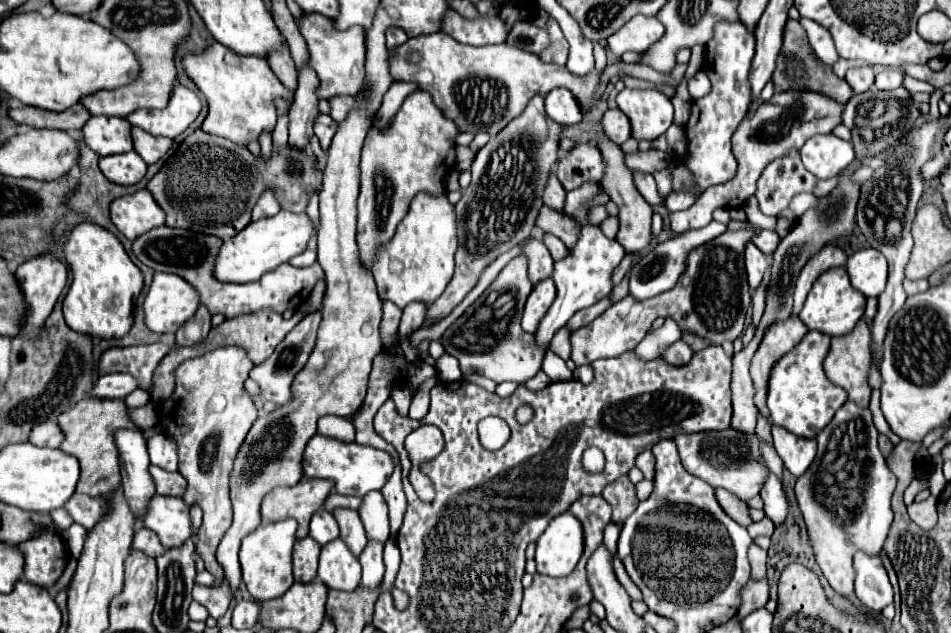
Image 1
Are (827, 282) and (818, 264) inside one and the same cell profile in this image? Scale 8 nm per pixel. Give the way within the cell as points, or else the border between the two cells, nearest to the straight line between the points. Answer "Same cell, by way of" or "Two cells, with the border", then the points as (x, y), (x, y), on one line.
Two cells, with the border (799, 318), (800, 311), (802, 311), (808, 293), (812, 290), (816, 279), (830, 269), (845, 267)

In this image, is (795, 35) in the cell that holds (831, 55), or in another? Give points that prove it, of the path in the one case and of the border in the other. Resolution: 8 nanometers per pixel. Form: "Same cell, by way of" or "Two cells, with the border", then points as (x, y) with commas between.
Two cells, with the border (799, 21), (804, 26), (810, 45), (818, 59), (823, 61), (823, 64), (832, 66)

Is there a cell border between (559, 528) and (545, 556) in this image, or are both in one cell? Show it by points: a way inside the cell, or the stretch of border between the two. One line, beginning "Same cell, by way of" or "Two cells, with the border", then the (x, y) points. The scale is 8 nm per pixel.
Same cell, by way of (547, 556)

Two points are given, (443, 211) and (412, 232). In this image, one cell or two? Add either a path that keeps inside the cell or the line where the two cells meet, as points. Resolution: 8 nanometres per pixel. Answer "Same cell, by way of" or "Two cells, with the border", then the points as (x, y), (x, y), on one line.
Same cell, by way of (413, 222)

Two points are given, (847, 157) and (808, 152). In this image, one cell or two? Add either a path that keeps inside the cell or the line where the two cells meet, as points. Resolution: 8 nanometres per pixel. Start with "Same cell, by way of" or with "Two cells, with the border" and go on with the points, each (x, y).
Same cell, by way of (815, 151)

